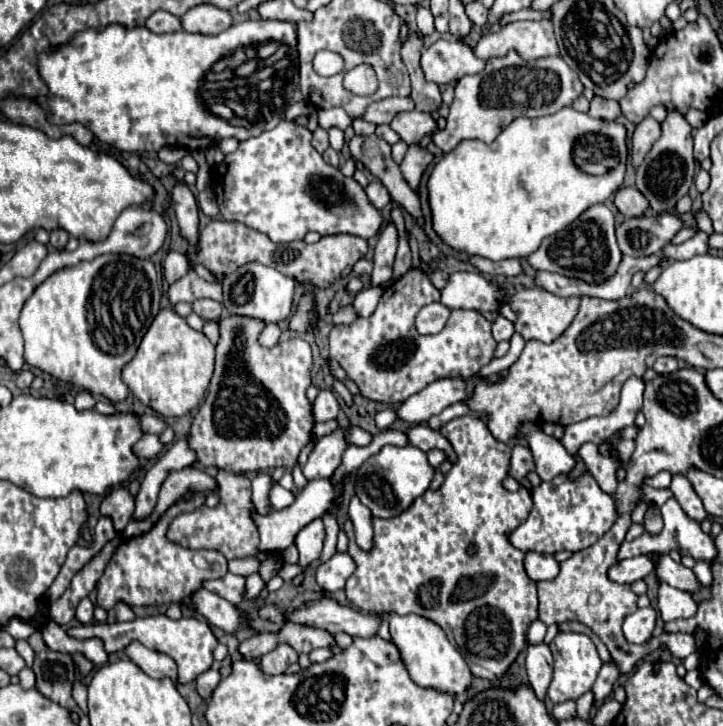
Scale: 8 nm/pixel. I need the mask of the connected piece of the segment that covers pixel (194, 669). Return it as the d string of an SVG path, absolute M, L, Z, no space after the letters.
M155 615L155 617L145 617L145 619L133 619L127 623L89 623L89 625L79 625L79 627L71 627L67 631L69 637L77 639L77 641L85 641L85 639L101 639L103 647L107 653L117 653L123 651L131 641L139 641L145 647L165 653L169 655L177 667L179 667L179 683L191 683L197 675L205 673L211 665L213 665L213 651L219 645L219 641L215 639L211 627L207 625L207 621L203 619L195 619L195 617L183 617L179 621L173 621L165 615Z

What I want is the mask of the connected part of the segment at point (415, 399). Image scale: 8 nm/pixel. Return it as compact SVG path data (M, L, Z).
M439 379L437 383L431 383L429 387L425 387L417 395L411 395L405 403L401 403L397 409L397 415L409 425L425 423L431 415L441 413L449 405L457 401L465 401L467 395L469 395L467 381Z

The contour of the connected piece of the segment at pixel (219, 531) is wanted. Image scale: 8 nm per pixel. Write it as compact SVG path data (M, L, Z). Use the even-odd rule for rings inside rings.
M219 471L215 481L217 481L217 495L221 499L219 505L211 511L208 506L203 505L193 513L183 513L175 517L167 537L187 549L215 549L223 553L227 561L243 559L243 557L265 561L269 553L259 549L259 531L257 525L253 523L255 507L251 501L251 481L243 475L235 475L227 471Z

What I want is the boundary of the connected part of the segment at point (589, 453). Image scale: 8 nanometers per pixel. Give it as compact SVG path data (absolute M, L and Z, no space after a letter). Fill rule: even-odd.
M585 443L579 449L579 457L583 459L587 471L597 479L599 487L607 493L615 493L617 489L617 479L615 479L615 469L621 465L617 459L609 459L599 455L595 443Z

